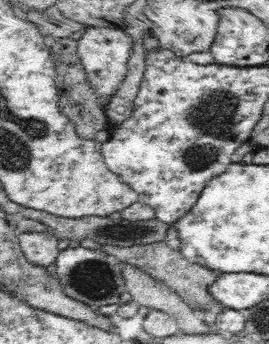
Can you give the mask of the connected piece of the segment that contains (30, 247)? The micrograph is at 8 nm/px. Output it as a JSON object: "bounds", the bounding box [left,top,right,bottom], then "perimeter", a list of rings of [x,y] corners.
{"bounds":[18,232,59,267],"perimeter":[[[23,232],[18,236],[23,255],[40,267],[47,267],[59,256],[58,239],[49,232]]]}

